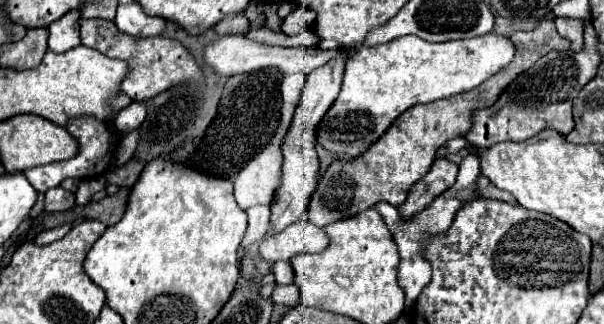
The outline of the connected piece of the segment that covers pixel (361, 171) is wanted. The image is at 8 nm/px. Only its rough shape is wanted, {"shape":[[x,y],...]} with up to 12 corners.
{"shape":[[544,19],[508,67],[410,107],[366,153],[334,159],[310,197],[316,227],[400,207],[436,151],[468,133],[518,73],[570,41]]}

